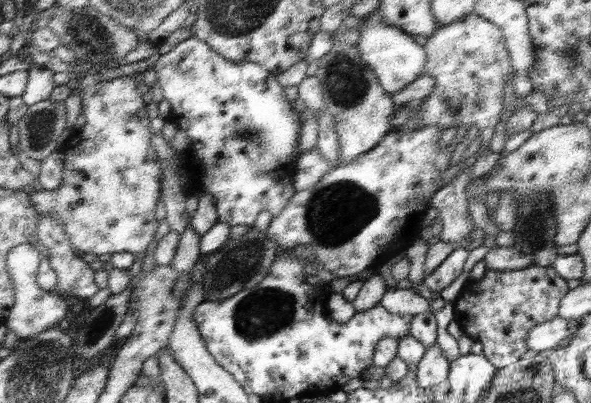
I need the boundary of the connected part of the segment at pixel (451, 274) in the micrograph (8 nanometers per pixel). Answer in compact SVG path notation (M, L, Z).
M461 247L454 249L434 272L424 277L423 282L431 292L440 293L462 274L462 268L468 255L469 250Z

